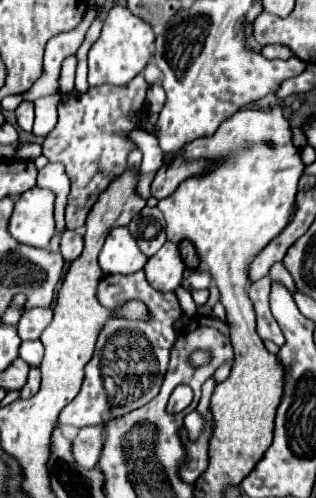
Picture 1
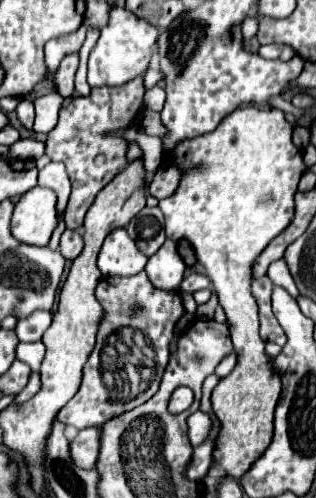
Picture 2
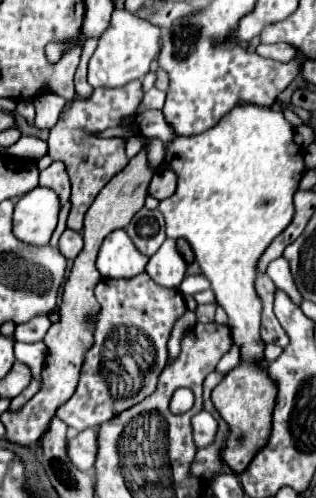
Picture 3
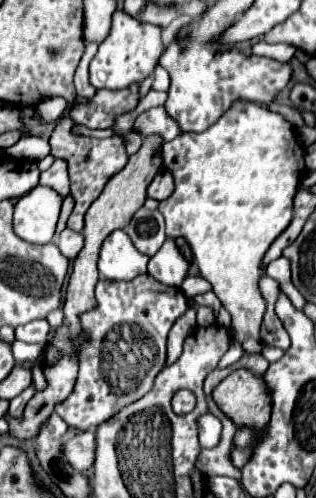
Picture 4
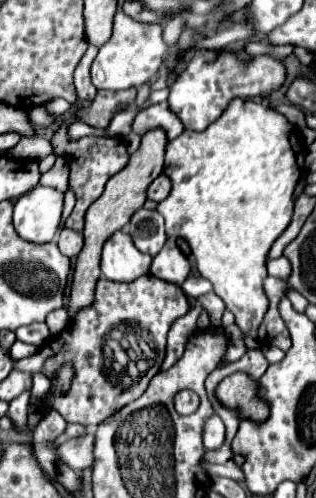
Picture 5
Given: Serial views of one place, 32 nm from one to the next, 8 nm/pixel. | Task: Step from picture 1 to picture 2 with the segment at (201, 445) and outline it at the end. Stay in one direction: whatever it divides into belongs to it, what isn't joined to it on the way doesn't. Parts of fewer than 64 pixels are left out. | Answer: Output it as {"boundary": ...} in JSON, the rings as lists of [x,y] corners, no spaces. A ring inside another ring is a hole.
{"boundary":[[[206,440],[202,446],[196,446],[192,464],[188,464],[188,478],[202,480],[208,476],[214,462],[214,450],[216,450],[216,444],[210,444],[210,440]]]}

